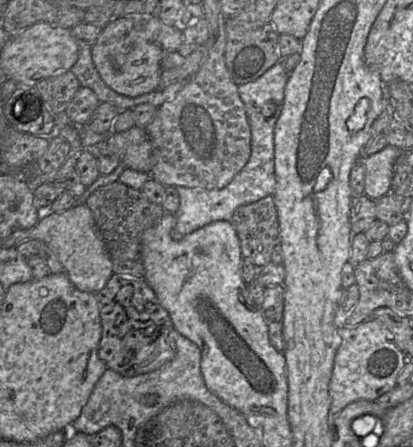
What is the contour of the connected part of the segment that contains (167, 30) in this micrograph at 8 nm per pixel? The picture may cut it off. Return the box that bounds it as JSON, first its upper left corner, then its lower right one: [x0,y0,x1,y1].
[92,13,184,97]

